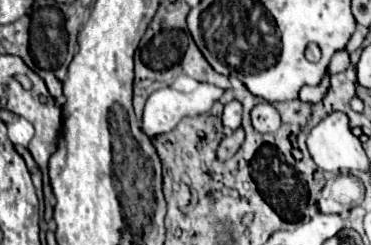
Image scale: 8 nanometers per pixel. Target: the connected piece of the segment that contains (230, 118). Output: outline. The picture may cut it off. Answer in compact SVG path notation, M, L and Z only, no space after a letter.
M231 101L225 105L223 109L223 125L231 131L235 131L241 125L241 103L239 101Z

